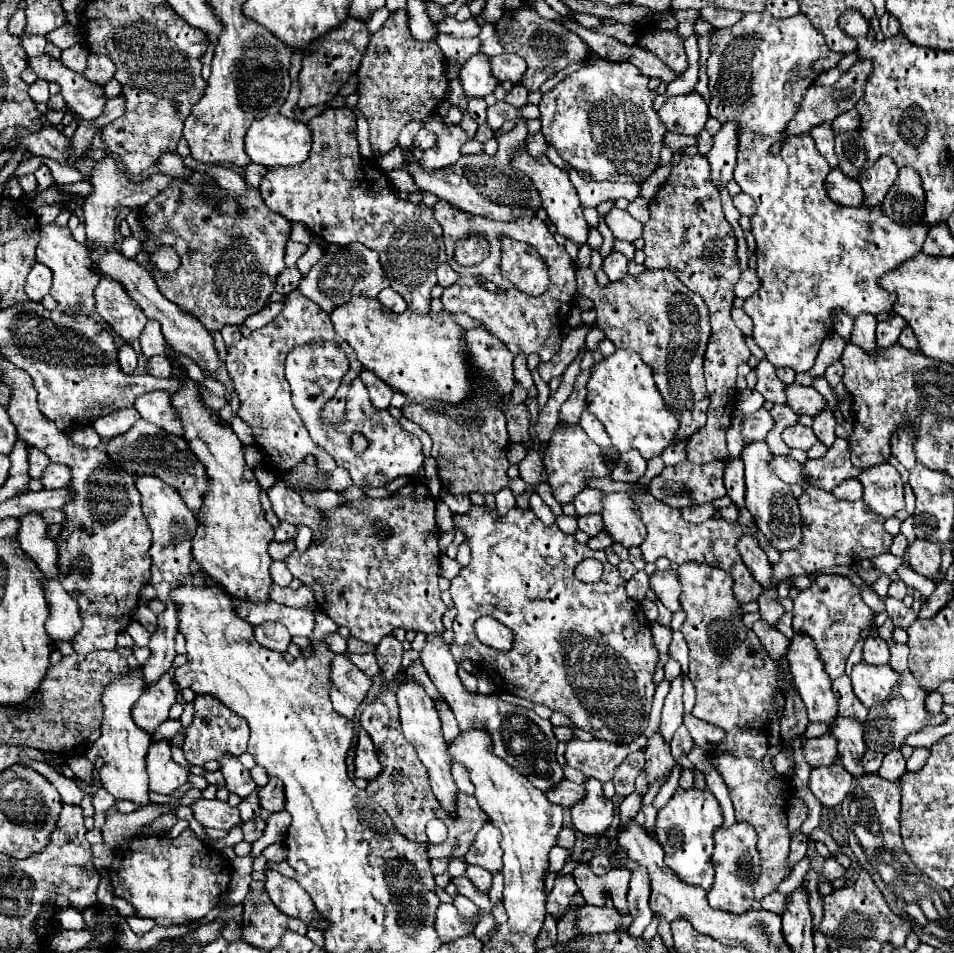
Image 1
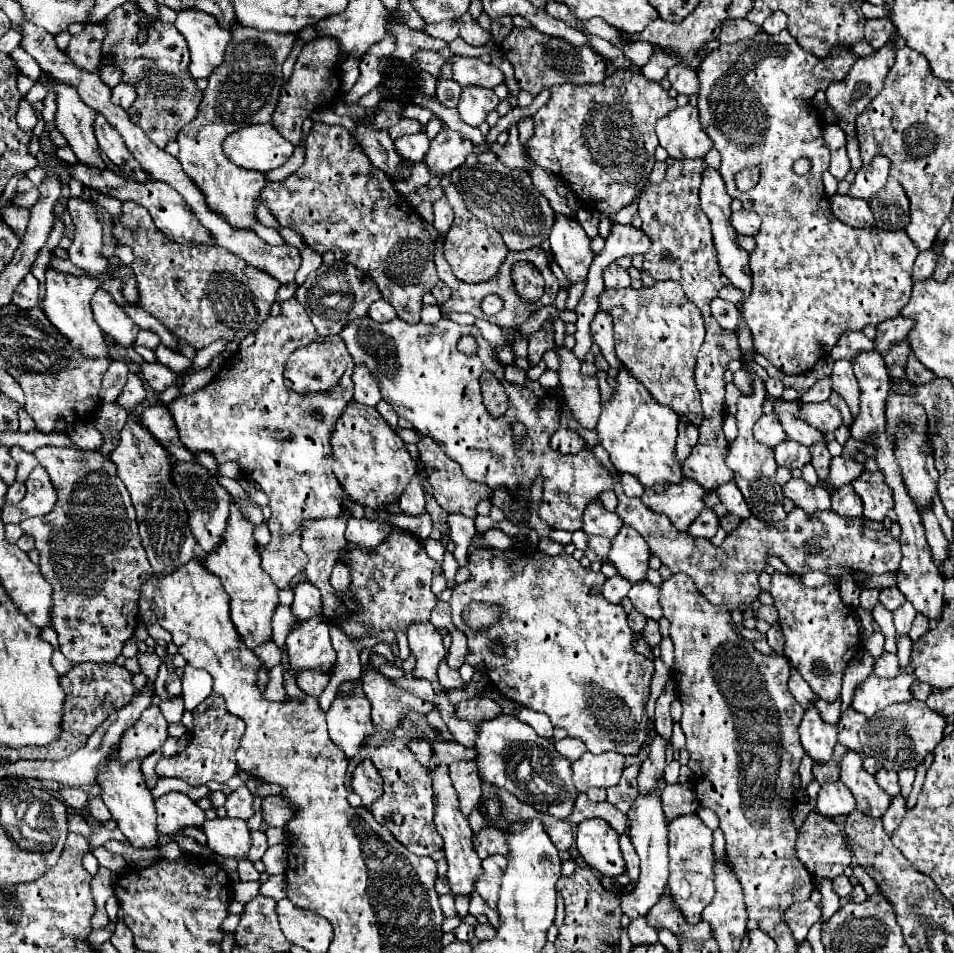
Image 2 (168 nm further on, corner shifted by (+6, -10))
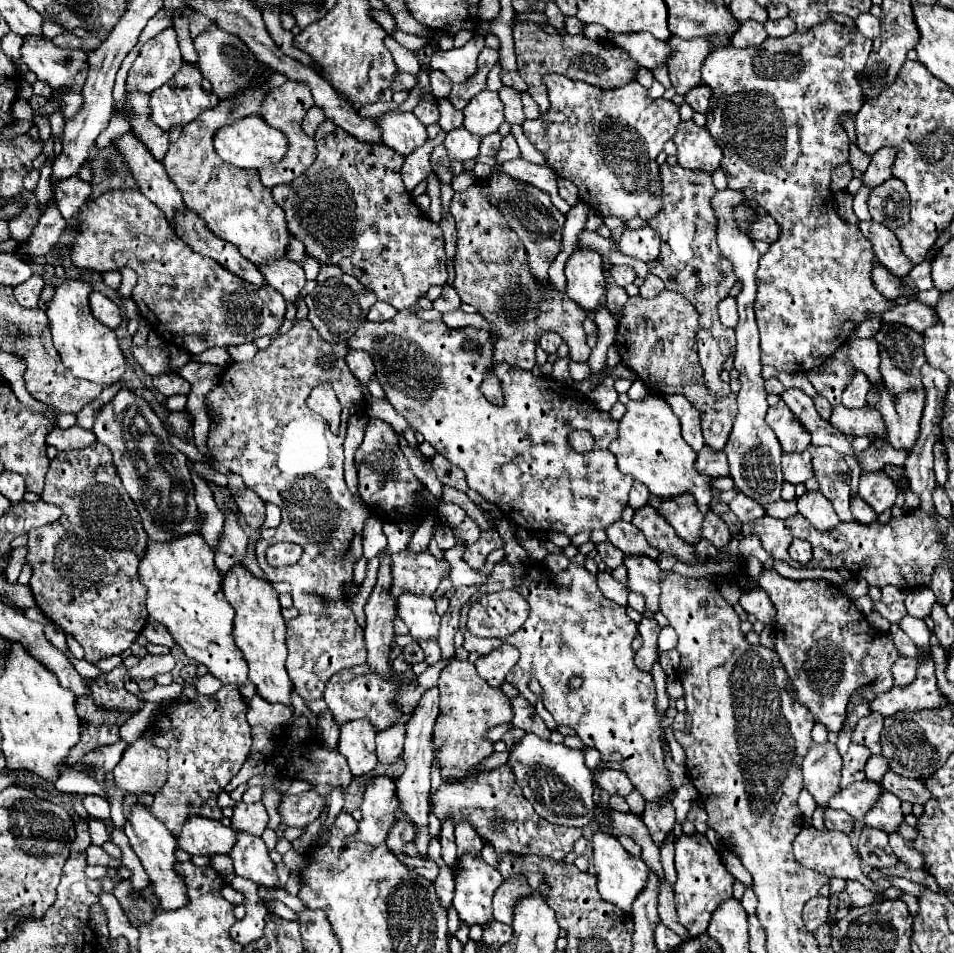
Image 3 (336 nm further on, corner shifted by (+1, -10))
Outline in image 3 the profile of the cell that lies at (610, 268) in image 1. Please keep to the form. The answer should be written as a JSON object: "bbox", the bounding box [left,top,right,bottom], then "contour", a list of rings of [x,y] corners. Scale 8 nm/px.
{"bbox":[611,265,635,287],"contour":[[[613,265],[613,267],[611,267],[611,277],[613,277],[613,281],[615,281],[619,287],[627,287],[629,283],[633,283],[635,271],[633,271],[631,267],[625,267],[625,265]]]}

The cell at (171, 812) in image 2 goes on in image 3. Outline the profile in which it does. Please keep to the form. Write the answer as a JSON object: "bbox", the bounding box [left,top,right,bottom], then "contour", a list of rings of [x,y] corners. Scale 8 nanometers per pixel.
{"bbox":[175,815,235,855],"contour":[[[189,815],[175,835],[177,849],[187,851],[189,855],[215,855],[229,853],[235,843],[233,831],[221,821],[213,821],[203,815]]]}

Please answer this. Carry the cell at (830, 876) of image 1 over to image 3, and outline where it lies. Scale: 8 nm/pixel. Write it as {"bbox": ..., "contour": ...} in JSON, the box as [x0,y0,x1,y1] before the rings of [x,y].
{"bbox":[847,881,875,907],"contour":[[[847,881],[847,897],[849,897],[849,901],[853,903],[853,905],[857,905],[857,907],[863,907],[863,905],[869,905],[869,903],[873,903],[873,899],[875,899],[875,893],[873,891],[869,891],[869,889],[865,889],[859,881]]]}

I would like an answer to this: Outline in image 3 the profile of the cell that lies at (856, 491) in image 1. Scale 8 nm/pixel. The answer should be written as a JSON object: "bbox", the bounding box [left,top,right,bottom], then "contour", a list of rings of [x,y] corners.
{"bbox":[851,495,877,523],"contour":[[[851,495],[851,513],[853,513],[855,521],[859,521],[859,523],[877,521],[877,515],[871,513],[871,507],[859,495]]]}

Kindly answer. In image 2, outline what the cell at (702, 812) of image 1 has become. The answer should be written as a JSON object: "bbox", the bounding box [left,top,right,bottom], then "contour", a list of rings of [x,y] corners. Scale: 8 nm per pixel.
{"bbox":[668,815,714,925],"contour":[[[698,815],[676,817],[668,825],[668,847],[670,847],[670,879],[668,885],[674,891],[678,909],[692,925],[700,921],[704,907],[714,897],[714,853],[712,853],[712,831],[700,821]]]}

